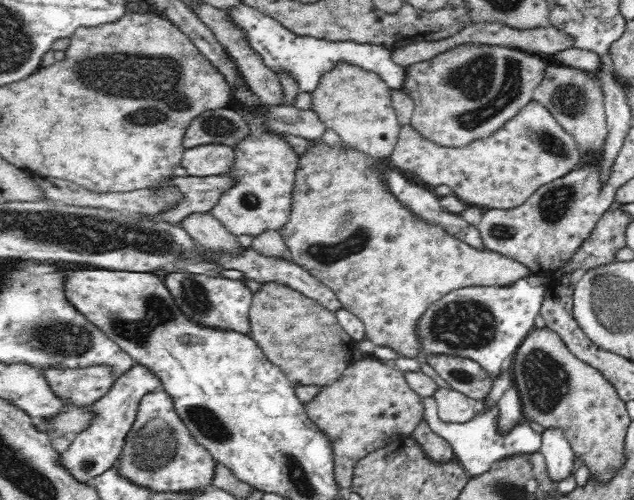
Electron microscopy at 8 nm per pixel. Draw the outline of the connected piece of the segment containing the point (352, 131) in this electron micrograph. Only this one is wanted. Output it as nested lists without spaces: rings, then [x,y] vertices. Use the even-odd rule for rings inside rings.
[[[344,60],[320,76],[318,86],[310,92],[310,102],[326,128],[332,128],[346,146],[366,152],[372,158],[388,160],[394,154],[402,132],[392,102],[392,90],[394,88],[390,88],[376,72]]]

